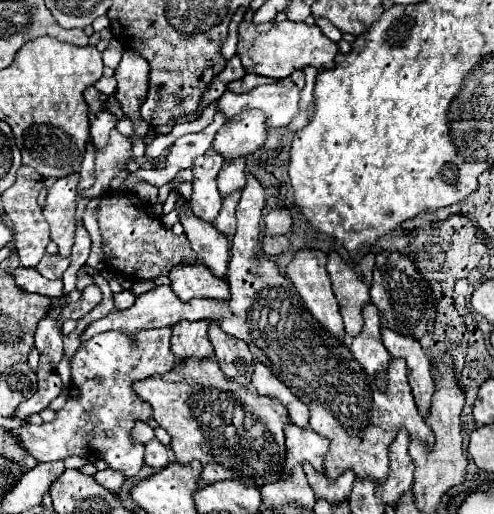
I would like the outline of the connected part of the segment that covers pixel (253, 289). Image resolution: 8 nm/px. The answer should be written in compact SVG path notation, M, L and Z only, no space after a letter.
M247 175L247 185L241 191L241 201L237 205L237 233L233 235L231 243L231 261L229 261L229 281L231 281L231 299L229 301L213 301L213 299L195 299L195 301L181 301L169 285L155 287L149 293L143 293L137 297L137 303L125 311L111 311L107 317L91 323L83 335L83 341L89 337L103 333L103 331L123 331L123 333L137 333L143 329L155 329L155 327L173 327L179 321L197 321L197 319L209 319L219 321L221 329L237 339L243 339L251 353L267 365L303 403L309 405L309 427L329 439L329 451L325 455L323 467L327 477L335 479L345 469L353 469L357 477L373 477L377 483L385 481L389 475L389 445L395 439L397 431L403 427L409 431L411 439L421 439L433 445L433 431L425 423L425 419L419 415L417 405L413 401L409 383L407 383L407 365L405 359L391 359L387 365L387 389L377 389L373 377L369 377L361 365L357 365L349 341L341 343L337 337L331 337L327 329L321 329L319 321L311 317L311 313L305 309L301 297L291 285L287 277L281 275L275 261L269 261L263 255L261 249L261 215L263 215L263 187L253 175Z

